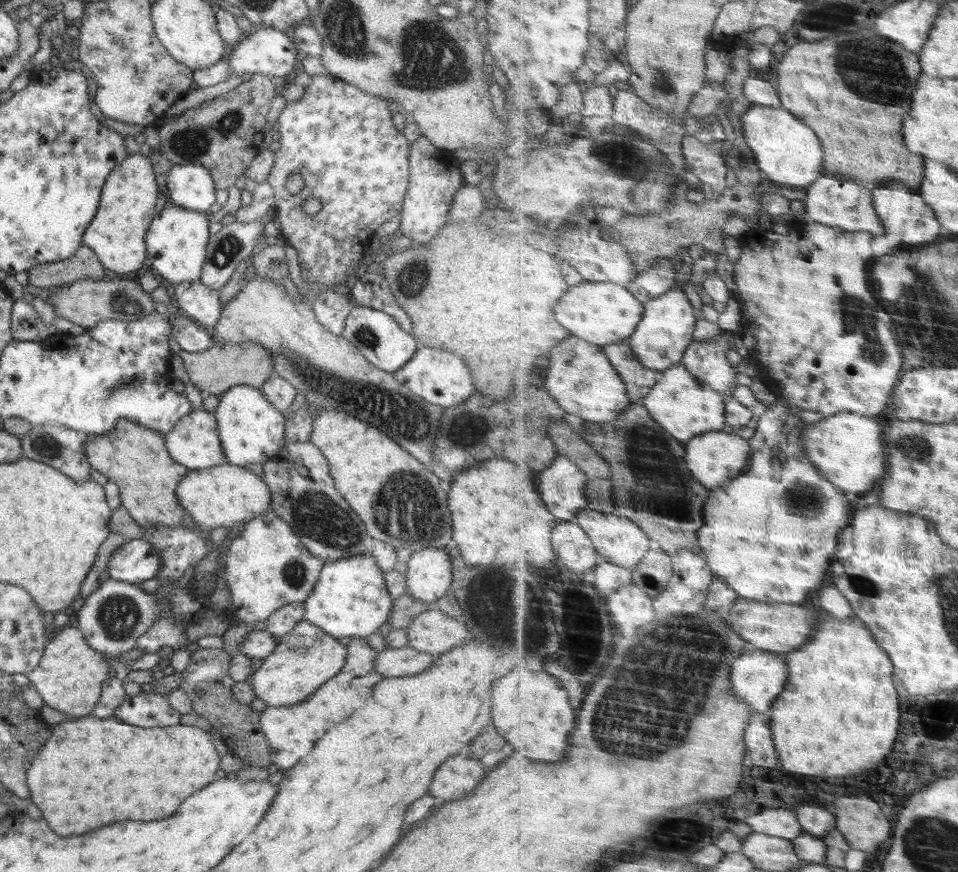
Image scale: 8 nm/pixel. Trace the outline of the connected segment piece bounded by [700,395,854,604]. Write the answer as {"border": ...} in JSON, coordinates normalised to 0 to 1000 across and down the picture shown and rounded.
{"border":[[[813,453],[812,460],[810,466],[802,468],[792,479],[790,494],[782,505],[786,513],[784,536],[772,547],[743,564],[731,618],[745,659],[768,674],[775,686],[800,692],[833,693],[839,690],[846,677],[856,672],[864,661],[868,640],[875,633],[875,615],[883,606],[881,601],[889,599],[891,576],[889,569],[883,569],[882,562],[858,548],[857,539],[844,524],[843,516],[840,516],[839,493],[846,486],[839,485],[829,471],[825,471],[825,468],[835,468]]]}

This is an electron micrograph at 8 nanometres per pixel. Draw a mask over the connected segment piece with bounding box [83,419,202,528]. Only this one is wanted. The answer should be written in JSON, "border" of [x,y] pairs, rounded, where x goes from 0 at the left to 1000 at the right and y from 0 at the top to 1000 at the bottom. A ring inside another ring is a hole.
{"border":[[[127,481],[121,483],[114,497],[88,499],[87,513],[95,537],[109,544],[122,557],[126,580],[135,585],[136,592],[146,603],[211,604],[188,580],[183,562],[187,550],[194,546],[197,538],[177,523],[169,497]]]}

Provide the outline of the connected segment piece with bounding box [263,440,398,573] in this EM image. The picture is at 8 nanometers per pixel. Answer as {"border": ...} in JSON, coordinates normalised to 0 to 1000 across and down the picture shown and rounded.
{"border":[[[324,505],[319,507],[301,507],[289,521],[275,532],[275,549],[281,557],[284,576],[283,584],[311,614],[313,622],[324,632],[324,635],[336,640],[338,643],[350,643],[374,635],[385,635],[392,641],[394,648],[401,657],[407,656],[415,646],[412,630],[409,625],[392,619],[382,612],[378,596],[365,583],[361,572],[353,564],[348,548],[344,546],[343,534],[336,517],[328,511]]]}

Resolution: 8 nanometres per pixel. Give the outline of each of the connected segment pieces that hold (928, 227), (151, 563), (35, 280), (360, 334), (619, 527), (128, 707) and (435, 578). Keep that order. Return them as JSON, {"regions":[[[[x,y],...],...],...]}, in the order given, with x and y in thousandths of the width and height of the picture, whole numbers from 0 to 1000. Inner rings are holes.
{"regions":[[[[935,211],[935,213],[918,213],[911,217],[911,224],[916,245],[924,256],[927,267],[936,267],[942,271],[944,280],[956,280],[965,282],[967,278],[977,278],[983,266],[981,250],[977,250],[978,242],[973,236],[967,234],[967,229],[960,220],[952,220],[946,211]]],[[[149,616],[133,619],[112,644],[114,664],[143,671],[165,661],[168,640],[164,631]]],[[[85,281],[84,284],[69,298],[55,302],[42,302],[30,311],[30,323],[44,331],[66,328],[80,321],[111,319],[110,305],[106,305],[100,290]]],[[[376,350],[368,351],[363,362],[361,362],[360,375],[356,381],[356,385],[366,392],[386,417],[407,428],[419,423],[431,409],[436,399],[433,386],[429,382],[420,378],[411,364],[398,356],[390,356]]],[[[612,583],[602,592],[601,596],[613,608],[629,642],[657,653],[665,653],[682,625],[682,617],[665,599],[651,594],[644,587],[634,588]]],[[[156,791],[132,798],[119,815],[119,822],[146,835],[180,833],[189,827],[189,820],[181,814],[173,798]]],[[[441,628],[431,632],[424,646],[424,675],[428,685],[445,695],[454,694],[471,680],[472,646],[466,628]]]]}

